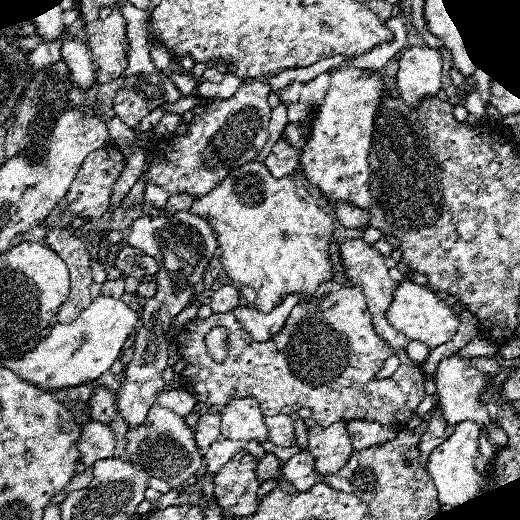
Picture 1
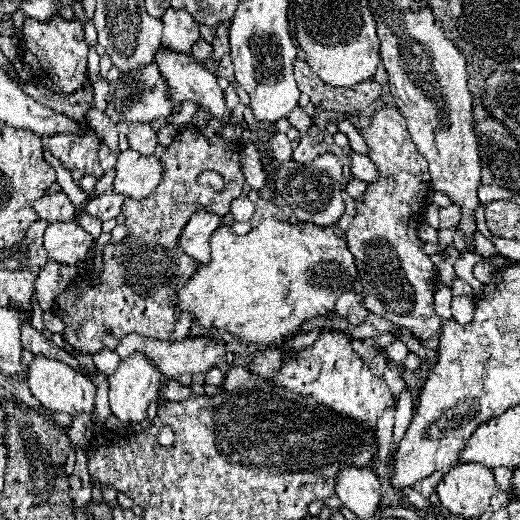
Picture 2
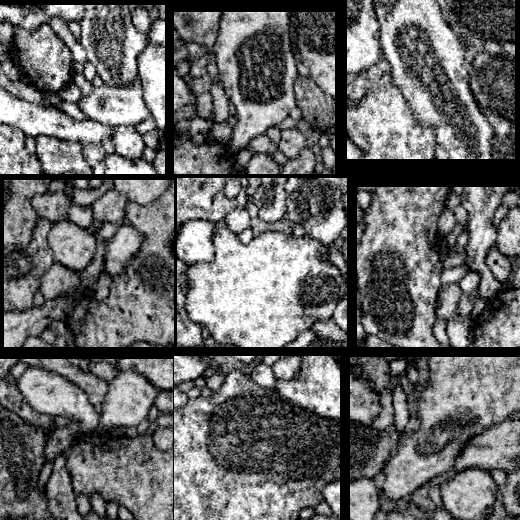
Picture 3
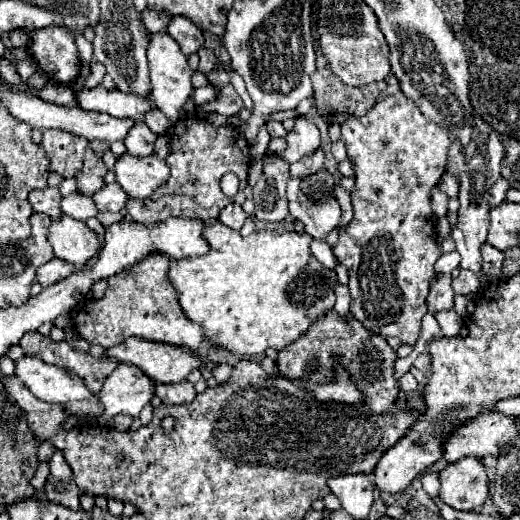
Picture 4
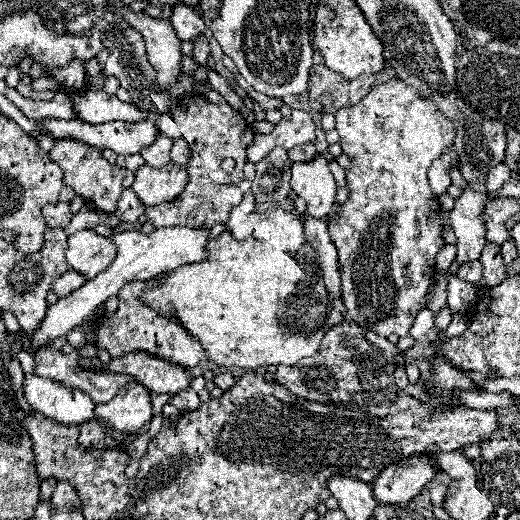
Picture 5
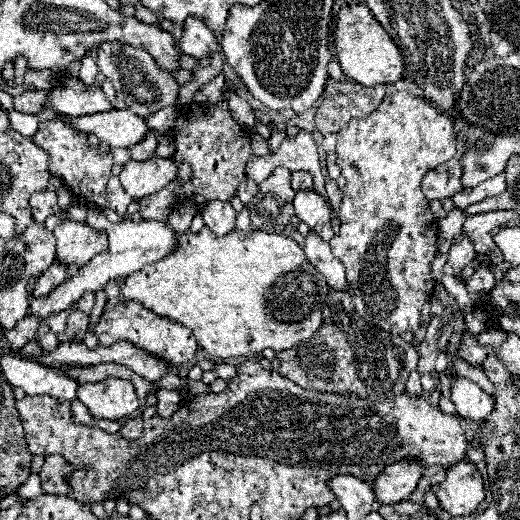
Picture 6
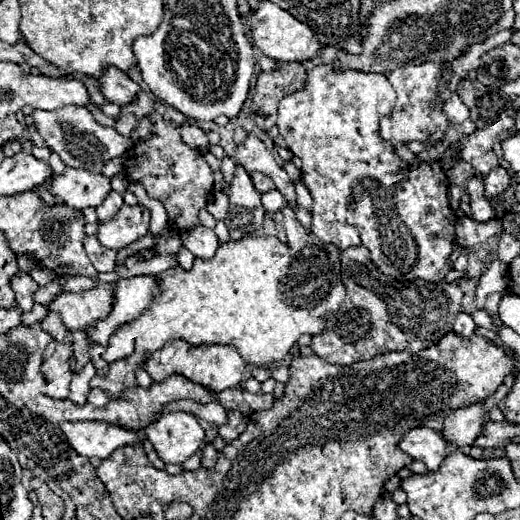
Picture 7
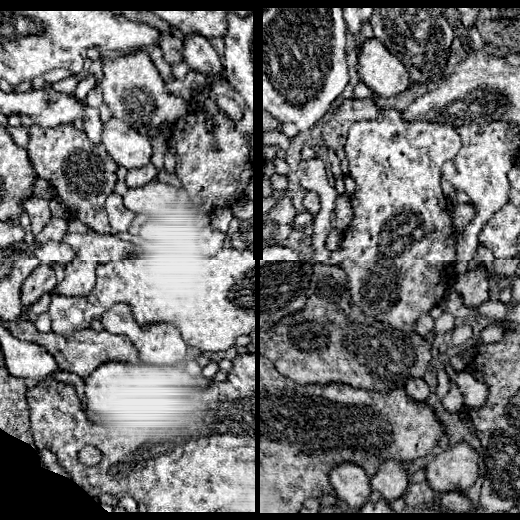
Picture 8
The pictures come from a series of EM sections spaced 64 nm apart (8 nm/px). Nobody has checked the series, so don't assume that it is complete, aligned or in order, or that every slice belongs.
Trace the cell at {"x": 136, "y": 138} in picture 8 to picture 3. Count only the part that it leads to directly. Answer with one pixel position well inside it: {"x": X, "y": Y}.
{"x": 35, "y": 121}

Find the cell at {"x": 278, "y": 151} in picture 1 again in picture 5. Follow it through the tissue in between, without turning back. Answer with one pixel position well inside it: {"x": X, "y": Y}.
{"x": 318, "y": 233}

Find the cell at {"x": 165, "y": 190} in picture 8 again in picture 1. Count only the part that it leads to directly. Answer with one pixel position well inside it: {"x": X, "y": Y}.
{"x": 242, "y": 419}

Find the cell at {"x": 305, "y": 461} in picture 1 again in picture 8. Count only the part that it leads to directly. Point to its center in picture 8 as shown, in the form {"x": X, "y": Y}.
{"x": 39, "y": 210}

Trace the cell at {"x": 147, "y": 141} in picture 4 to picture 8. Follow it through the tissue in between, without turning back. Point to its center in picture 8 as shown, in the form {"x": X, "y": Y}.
{"x": 139, "y": 178}

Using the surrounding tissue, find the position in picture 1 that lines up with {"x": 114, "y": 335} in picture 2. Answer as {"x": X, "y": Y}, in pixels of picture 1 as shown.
{"x": 391, "y": 353}

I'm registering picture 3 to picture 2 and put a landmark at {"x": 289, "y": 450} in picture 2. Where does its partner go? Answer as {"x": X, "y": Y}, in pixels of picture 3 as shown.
{"x": 277, "y": 455}

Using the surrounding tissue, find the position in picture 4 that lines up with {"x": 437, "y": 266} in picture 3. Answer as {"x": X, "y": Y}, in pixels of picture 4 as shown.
{"x": 427, "y": 253}

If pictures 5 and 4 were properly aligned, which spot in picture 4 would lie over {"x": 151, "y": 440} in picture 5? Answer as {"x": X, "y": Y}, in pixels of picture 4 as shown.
{"x": 142, "y": 429}

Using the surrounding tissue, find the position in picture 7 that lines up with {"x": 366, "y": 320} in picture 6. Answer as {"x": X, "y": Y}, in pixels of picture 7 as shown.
{"x": 392, "y": 275}

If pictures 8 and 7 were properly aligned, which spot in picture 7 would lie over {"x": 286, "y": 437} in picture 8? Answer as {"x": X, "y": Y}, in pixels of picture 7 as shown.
{"x": 348, "y": 425}

